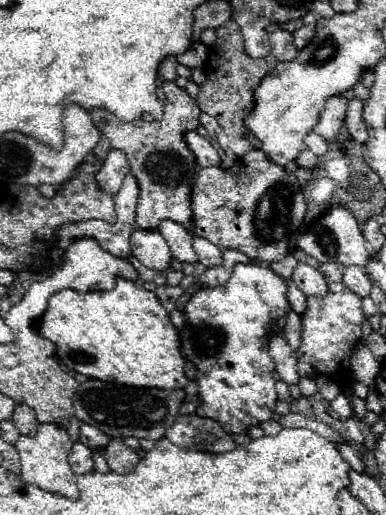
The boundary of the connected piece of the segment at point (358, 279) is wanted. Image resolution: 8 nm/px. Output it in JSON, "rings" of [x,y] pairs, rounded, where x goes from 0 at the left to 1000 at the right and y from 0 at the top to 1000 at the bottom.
{"rings":[[[902,517],[902,520],[891,524],[886,551],[891,551],[902,563],[912,563],[917,571],[927,571],[933,579],[943,579],[943,575],[959,571],[959,544],[948,540],[938,517]]]}

